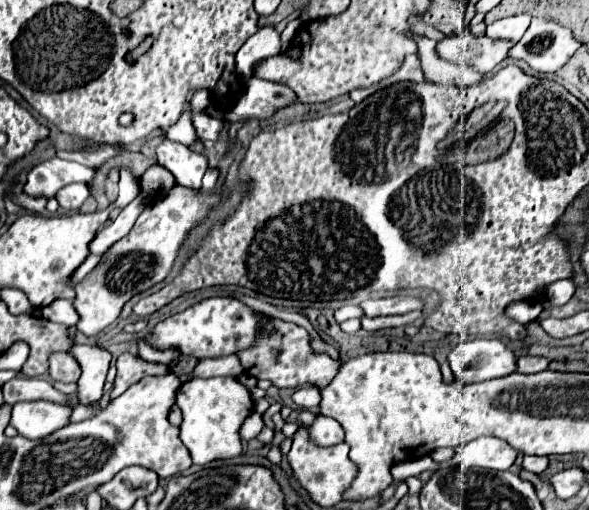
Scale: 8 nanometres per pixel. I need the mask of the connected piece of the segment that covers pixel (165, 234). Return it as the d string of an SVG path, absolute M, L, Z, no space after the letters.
M207 170L203 176L201 190L189 190L183 186L171 188L167 194L157 196L145 210L139 214L135 226L131 228L131 234L115 242L107 252L105 260L99 262L77 286L77 298L75 298L75 310L79 312L79 330L85 336L95 336L103 328L107 328L121 312L123 304L133 298L135 294L141 294L149 290L153 284L161 282L177 256L177 250L181 242L187 238L189 228L199 224L207 212L209 206L215 206L221 196L213 190L217 180L217 170Z

